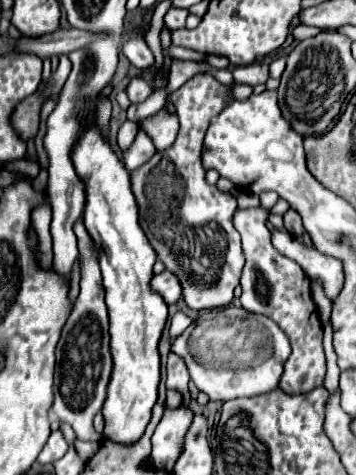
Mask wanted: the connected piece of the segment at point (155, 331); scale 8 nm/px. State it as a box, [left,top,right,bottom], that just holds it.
[72,123,168,445]

